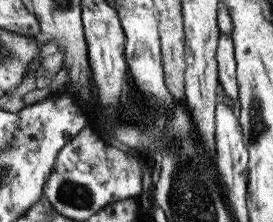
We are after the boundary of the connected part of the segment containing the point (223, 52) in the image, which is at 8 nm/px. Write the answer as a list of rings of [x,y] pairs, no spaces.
[[[221,34],[219,44],[217,44],[217,64],[219,64],[219,86],[223,86],[223,92],[227,94],[229,100],[235,100],[239,96],[239,86],[237,86],[237,60],[235,60],[235,50],[233,50],[233,38],[231,34]]]

